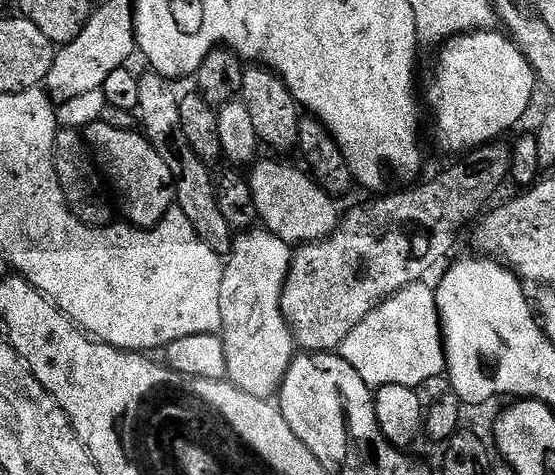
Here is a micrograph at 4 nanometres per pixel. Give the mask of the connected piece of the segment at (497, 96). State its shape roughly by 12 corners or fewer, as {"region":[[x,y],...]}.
{"region":[[503,32],[453,38],[428,85],[436,137],[489,144],[524,117],[538,82]]}

